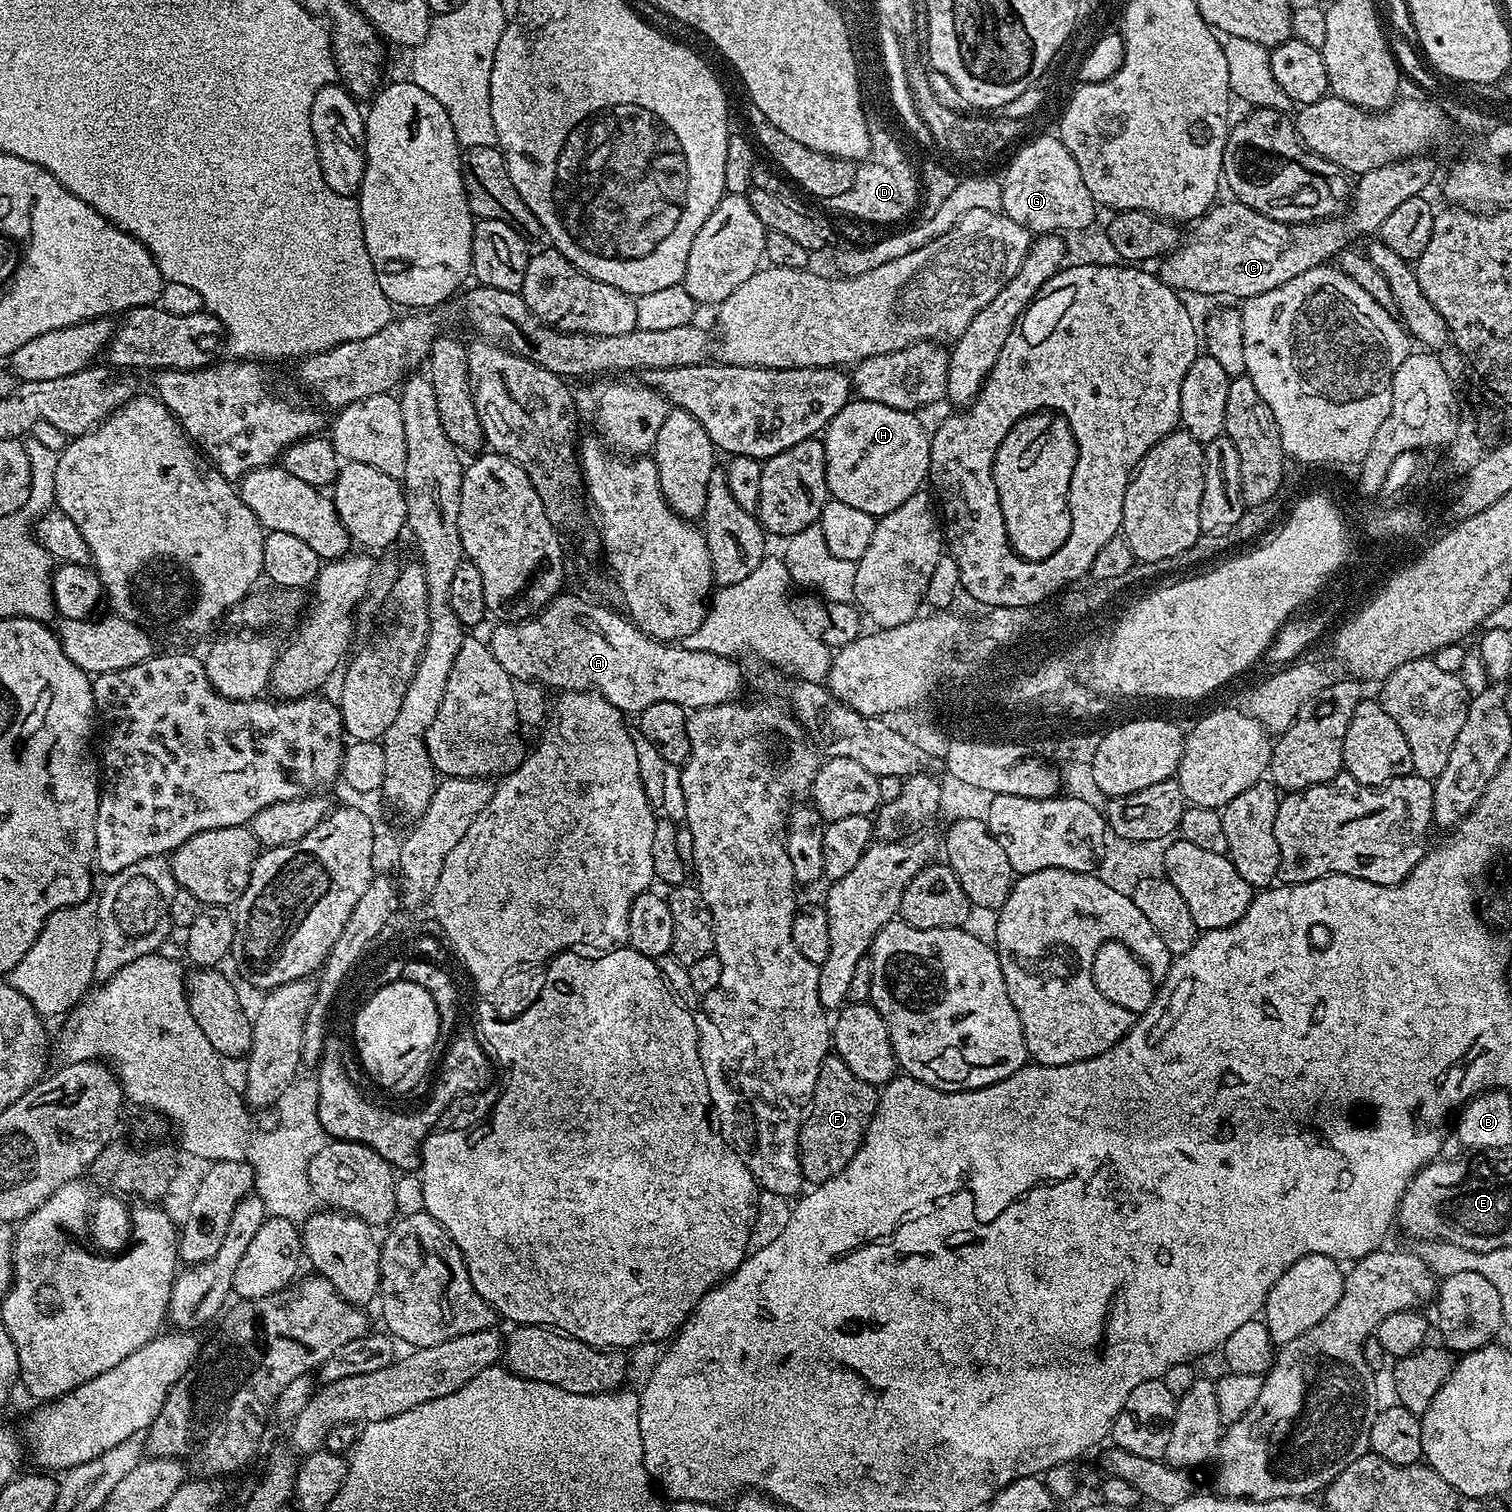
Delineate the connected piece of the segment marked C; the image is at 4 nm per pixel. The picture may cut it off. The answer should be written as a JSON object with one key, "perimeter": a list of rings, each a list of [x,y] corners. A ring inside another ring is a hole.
{"perimeter":[[[1427,155],[1411,156],[1408,160],[1395,160],[1393,164],[1378,166],[1378,170],[1370,170],[1355,181],[1354,191],[1346,211],[1339,218],[1313,220],[1311,224],[1287,224],[1274,218],[1266,218],[1266,214],[1258,214],[1250,206],[1239,202],[1223,204],[1217,202],[1207,213],[1195,221],[1192,237],[1185,239],[1180,247],[1163,257],[1158,264],[1158,275],[1162,283],[1181,293],[1197,292],[1200,296],[1237,296],[1240,302],[1249,300],[1251,296],[1266,294],[1266,290],[1274,290],[1282,286],[1282,282],[1290,282],[1290,278],[1298,278],[1298,274],[1306,274],[1306,270],[1327,265],[1338,253],[1345,251],[1355,236],[1368,236],[1379,233],[1382,222],[1406,198],[1421,195],[1424,187],[1432,180],[1432,164]]]}

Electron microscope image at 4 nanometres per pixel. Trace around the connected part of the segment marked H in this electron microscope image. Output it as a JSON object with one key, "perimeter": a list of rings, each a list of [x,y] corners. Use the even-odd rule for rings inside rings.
{"perimeter":[[[859,398],[849,399],[848,404],[842,406],[842,410],[838,410],[838,414],[834,414],[834,418],[828,423],[827,428],[822,433],[824,449],[826,450],[826,482],[828,483],[829,497],[838,502],[846,503],[848,506],[854,506],[855,509],[862,510],[865,514],[879,518],[890,514],[890,510],[898,510],[898,506],[902,506],[902,502],[906,502],[906,498],[910,498],[914,493],[921,491],[925,487],[928,478],[932,441],[929,429],[924,429],[924,424],[918,417],[919,415],[916,412],[894,410],[894,406],[882,406],[882,402],[870,402],[869,400]]]}

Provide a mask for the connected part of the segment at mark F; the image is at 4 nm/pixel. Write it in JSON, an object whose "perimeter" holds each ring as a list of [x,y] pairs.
{"perimeter":[[[829,1054],[818,1070],[818,1082],[812,1095],[812,1103],[800,1127],[800,1165],[805,1181],[819,1186],[834,1178],[854,1158],[870,1126],[870,1118],[876,1109],[877,1085],[862,1082],[853,1074],[842,1058]]]}

